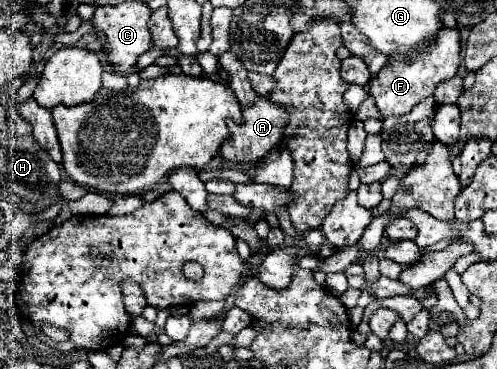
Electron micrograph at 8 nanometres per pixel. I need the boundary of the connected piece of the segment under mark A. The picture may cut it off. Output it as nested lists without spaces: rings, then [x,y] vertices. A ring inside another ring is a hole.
[[[257,95],[257,99],[245,107],[241,107],[241,123],[229,119],[229,137],[221,145],[221,155],[229,161],[259,161],[263,155],[267,155],[277,143],[283,139],[283,131],[289,123],[289,111],[283,105],[277,105],[269,101],[267,97]]]

